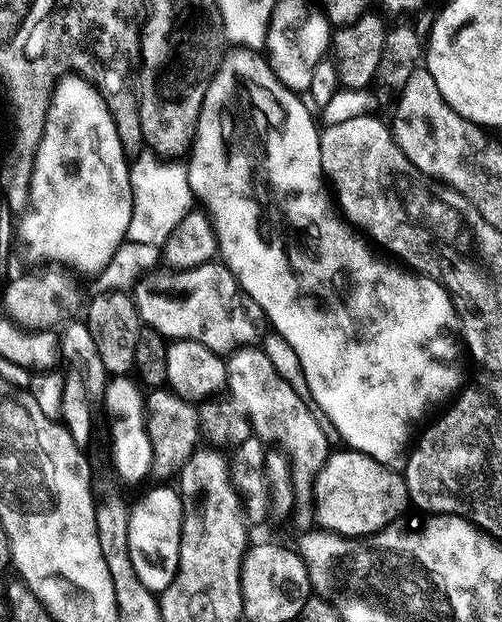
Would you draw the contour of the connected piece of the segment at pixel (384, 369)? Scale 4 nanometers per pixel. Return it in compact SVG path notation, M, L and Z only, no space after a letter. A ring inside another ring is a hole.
M276 73L272 77L221 77L221 75L215 75L215 78L211 80L209 91L205 95L205 103L199 116L199 126L195 132L195 142L191 144L189 150L191 161L186 162L189 187L191 189L233 189L233 191L237 191L237 203L225 203L225 235L219 241L219 253L222 260L227 268L238 277L244 291L262 307L263 316L269 322L270 328L272 325L283 336L284 343L295 352L295 357L299 360L300 367L303 368L303 381L307 384L308 391L311 392L310 400L313 402L314 408L324 418L327 416L331 420L332 427L347 440L344 442L350 448L357 450L358 453L369 455L377 463L395 467L398 466L399 456L406 451L407 444L411 441L411 432L414 431L415 424L434 405L441 404L446 399L447 393L454 394L464 380L463 369L459 366L460 342L458 340L455 342L453 338L447 337L447 333L456 332L457 329L455 304L451 302L447 288L439 281L433 280L432 277L424 277L406 267L400 267L394 260L388 259L386 256L378 257L370 249L372 246L344 220L340 210L333 204L332 194L324 181L321 147L319 146L321 129L317 121L317 126L315 126L310 111L312 112L308 102L296 90L282 85Z

